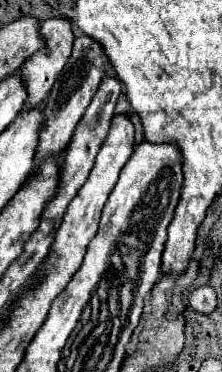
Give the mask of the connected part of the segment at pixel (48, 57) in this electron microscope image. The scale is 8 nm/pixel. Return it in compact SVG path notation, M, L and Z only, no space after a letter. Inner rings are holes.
M49 18L41 24L41 32L45 32L45 40L49 40L47 48L31 56L23 64L23 78L27 80L27 104L25 110L35 108L41 104L43 98L51 92L53 82L61 74L63 66L67 64L73 48L73 30L67 18Z

